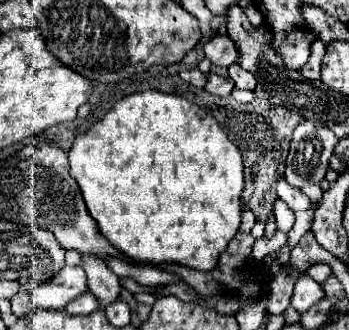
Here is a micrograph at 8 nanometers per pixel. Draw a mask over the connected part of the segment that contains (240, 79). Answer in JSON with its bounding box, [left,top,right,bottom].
[228,63,256,91]

